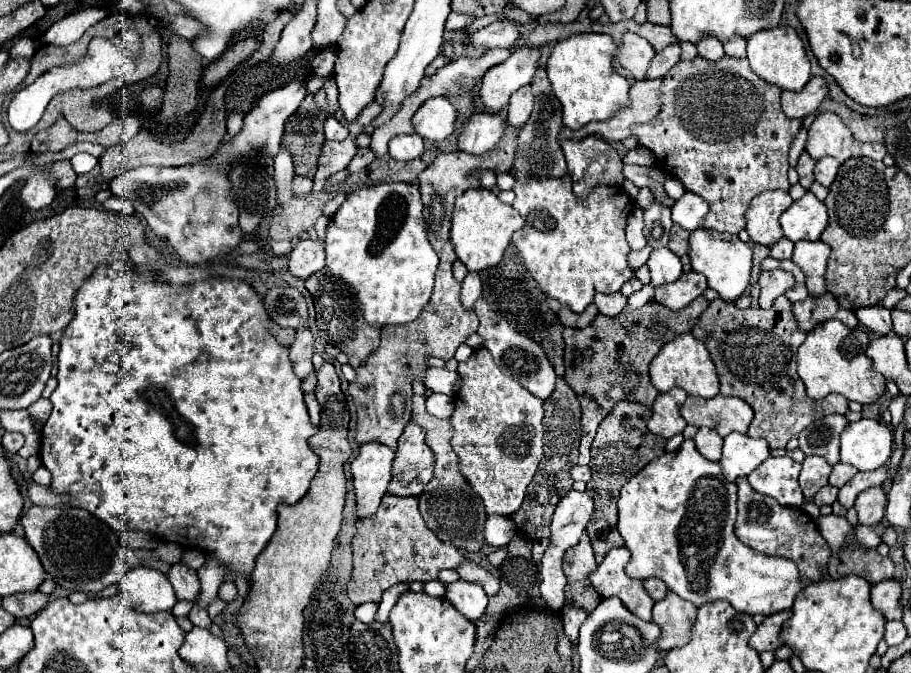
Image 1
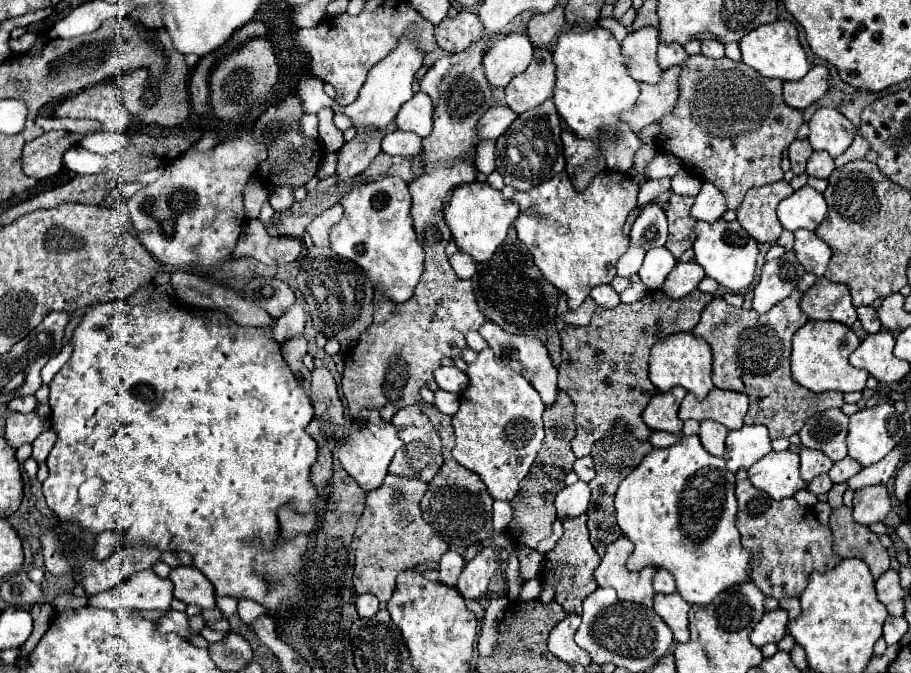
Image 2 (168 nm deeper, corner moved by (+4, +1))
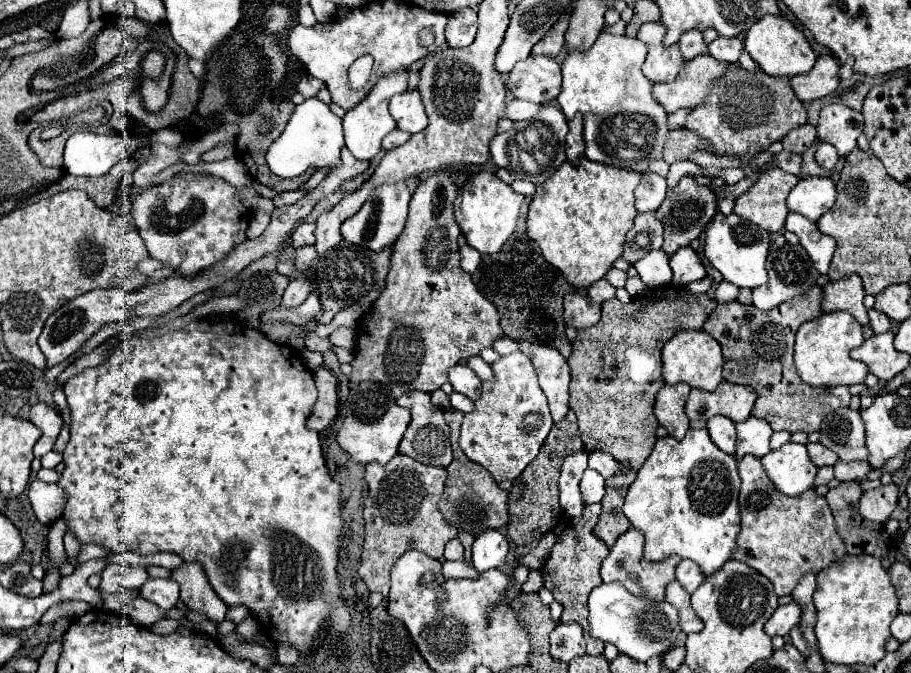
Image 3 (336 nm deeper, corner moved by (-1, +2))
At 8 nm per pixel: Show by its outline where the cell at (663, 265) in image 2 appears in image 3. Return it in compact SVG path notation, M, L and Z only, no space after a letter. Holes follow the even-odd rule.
M652 250L642 260L638 260L634 264L634 268L638 270L638 276L642 278L642 282L648 288L662 288L662 286L670 284L670 280L672 280L672 270L670 270L668 260L670 260L670 256L666 252Z

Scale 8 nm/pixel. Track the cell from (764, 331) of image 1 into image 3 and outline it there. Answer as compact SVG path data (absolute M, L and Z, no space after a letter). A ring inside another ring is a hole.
M812 286L804 296L796 296L788 304L772 308L772 312L760 312L758 308L740 302L718 304L704 322L704 332L712 334L722 346L724 380L752 386L760 394L752 416L766 418L774 430L816 432L828 412L846 408L850 402L848 386L812 388L802 382L794 366L794 334L804 322L822 314L822 296L822 288Z

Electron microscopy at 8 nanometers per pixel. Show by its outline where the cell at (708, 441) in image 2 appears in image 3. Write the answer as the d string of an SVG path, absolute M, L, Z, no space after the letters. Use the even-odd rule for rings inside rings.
M714 416L708 420L708 432L712 442L726 454L736 452L736 428L734 422L726 416Z

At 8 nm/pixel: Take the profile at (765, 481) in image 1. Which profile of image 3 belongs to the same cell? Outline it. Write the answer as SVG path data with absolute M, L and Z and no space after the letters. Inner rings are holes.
M786 442L762 458L764 470L774 486L786 496L798 496L814 486L818 468L808 458L804 444Z

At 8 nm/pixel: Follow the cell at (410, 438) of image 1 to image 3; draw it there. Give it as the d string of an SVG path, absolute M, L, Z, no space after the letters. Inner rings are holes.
M406 392L396 400L402 408L408 408L412 412L412 422L408 424L408 430L404 432L404 438L400 440L400 452L430 466L442 466L446 468L452 462L452 450L450 450L450 428L444 420L444 410L434 406L430 402L430 394L424 392Z

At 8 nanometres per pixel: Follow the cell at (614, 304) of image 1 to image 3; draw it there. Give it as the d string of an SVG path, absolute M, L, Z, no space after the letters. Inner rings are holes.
M602 278L602 280L594 282L592 286L588 286L584 292L586 292L586 296L588 296L590 302L602 304L602 302L606 302L606 300L612 300L616 290L614 290L614 286L612 286L606 278Z

